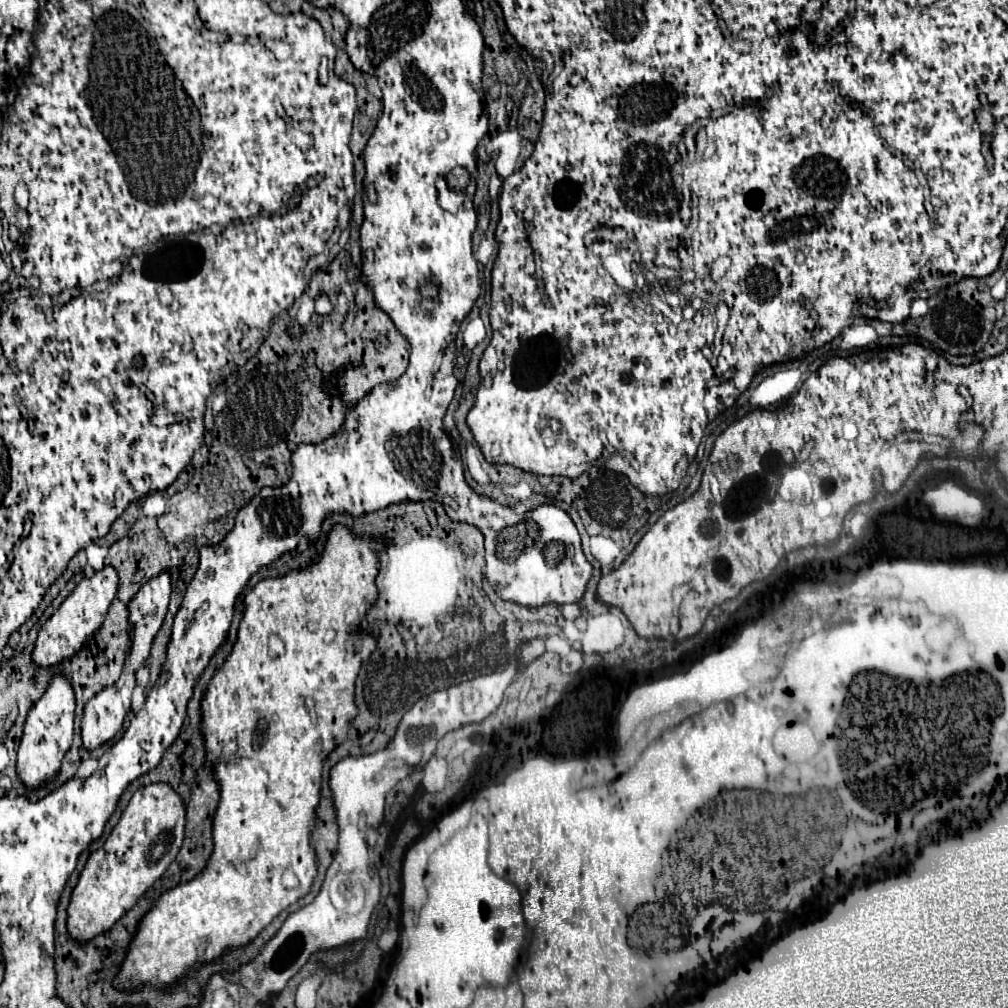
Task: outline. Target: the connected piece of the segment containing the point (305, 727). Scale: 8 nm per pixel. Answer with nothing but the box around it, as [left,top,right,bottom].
[115,525,383,985]

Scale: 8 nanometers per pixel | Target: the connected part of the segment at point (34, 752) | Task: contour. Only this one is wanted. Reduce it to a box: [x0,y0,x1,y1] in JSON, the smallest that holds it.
[16,675,75,790]

